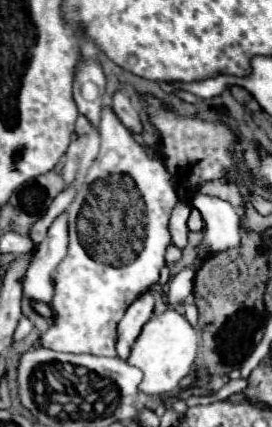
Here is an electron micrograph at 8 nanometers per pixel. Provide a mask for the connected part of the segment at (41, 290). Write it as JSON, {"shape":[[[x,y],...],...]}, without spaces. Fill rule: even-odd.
{"shape":[[[59,214],[47,232],[47,238],[41,242],[39,250],[31,258],[31,266],[23,278],[23,296],[27,300],[37,302],[51,300],[53,296],[51,278],[55,274],[57,264],[67,254],[67,242],[69,242],[67,216]]]}

